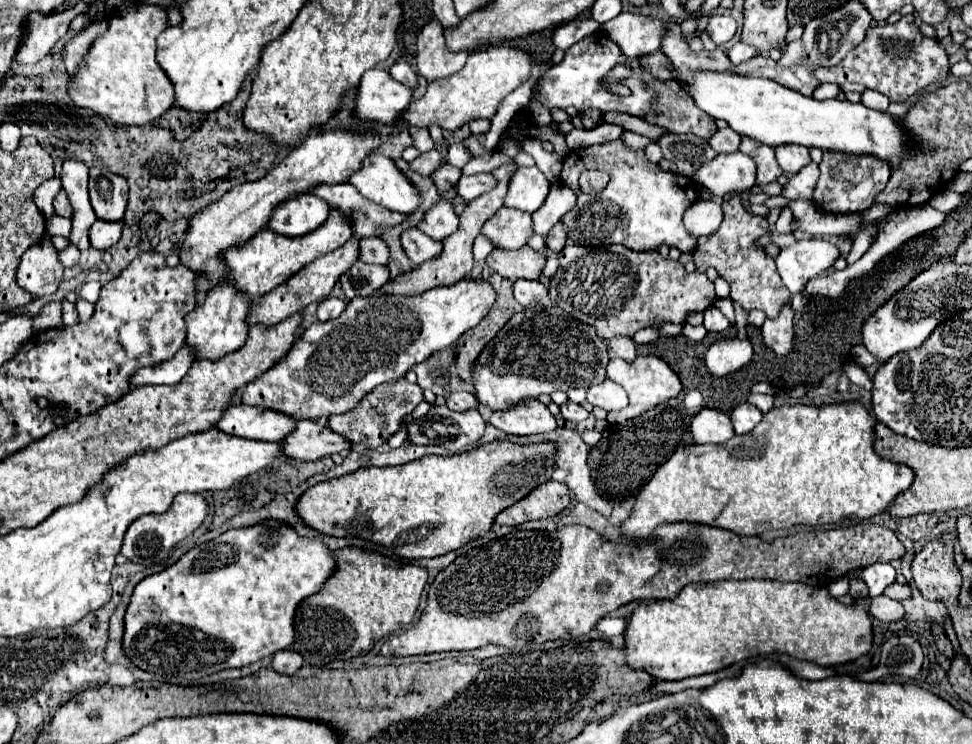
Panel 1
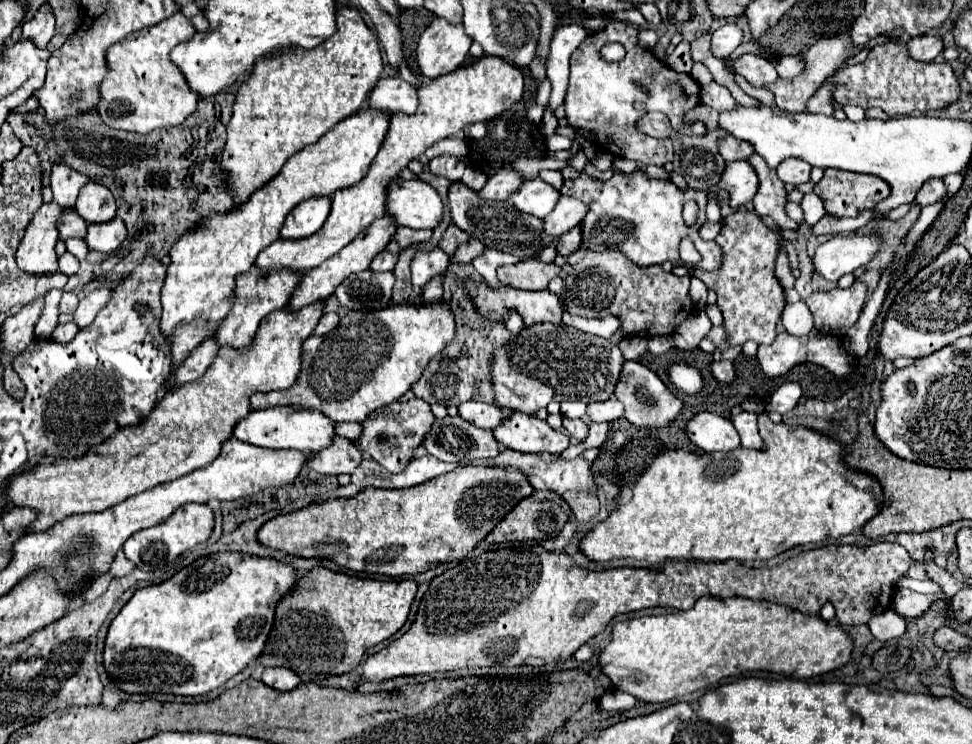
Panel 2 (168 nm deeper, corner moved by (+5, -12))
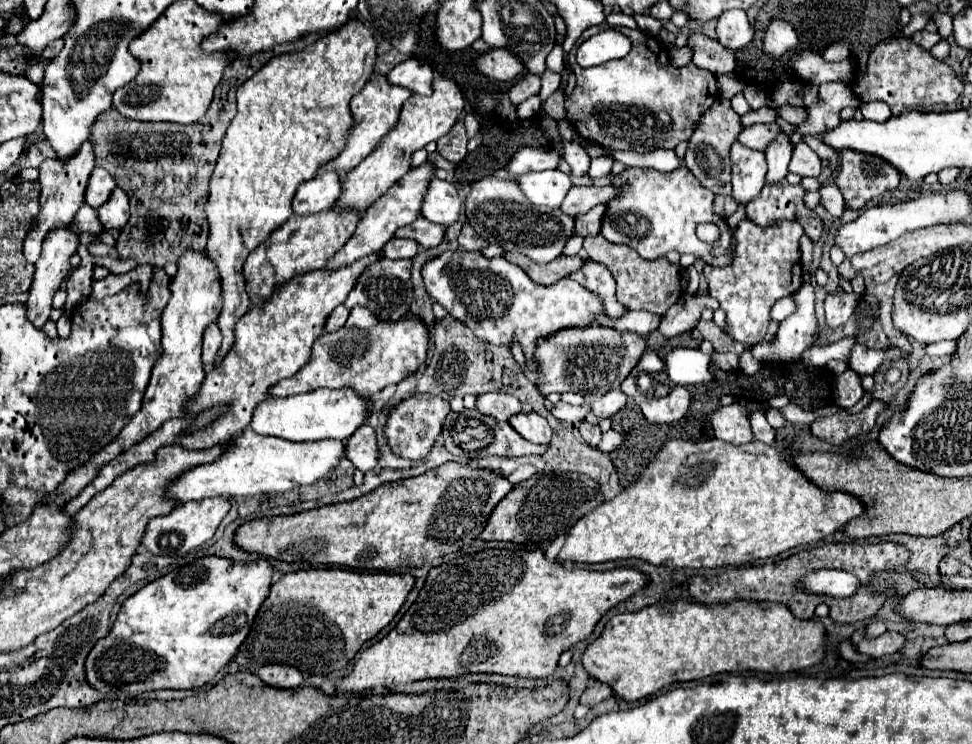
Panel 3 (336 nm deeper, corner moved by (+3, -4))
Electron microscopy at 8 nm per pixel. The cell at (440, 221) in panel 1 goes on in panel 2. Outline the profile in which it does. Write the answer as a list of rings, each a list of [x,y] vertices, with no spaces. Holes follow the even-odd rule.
[[[450,224],[448,230],[446,230],[446,234],[444,234],[444,240],[440,242],[440,248],[442,248],[448,256],[452,256],[452,254],[456,252],[456,248],[458,248],[460,244],[468,242],[468,240],[470,240],[470,234],[466,234],[466,232],[458,230],[458,226]]]

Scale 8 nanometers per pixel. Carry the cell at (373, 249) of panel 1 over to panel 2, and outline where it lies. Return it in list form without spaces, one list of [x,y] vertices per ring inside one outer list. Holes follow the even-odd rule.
[[[386,250],[386,252],[380,252],[380,254],[372,260],[370,268],[372,268],[372,270],[378,270],[378,272],[394,270],[396,260],[398,260],[398,254],[392,254],[392,252],[388,252],[388,250]]]

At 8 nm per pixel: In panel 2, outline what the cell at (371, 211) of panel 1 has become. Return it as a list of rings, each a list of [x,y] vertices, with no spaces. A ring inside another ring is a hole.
[[[398,226],[398,232],[396,232],[396,236],[392,238],[392,242],[388,244],[386,250],[392,250],[394,254],[400,254],[402,250],[406,250],[412,244],[428,242],[430,236],[432,236],[432,230],[414,230],[414,228]]]

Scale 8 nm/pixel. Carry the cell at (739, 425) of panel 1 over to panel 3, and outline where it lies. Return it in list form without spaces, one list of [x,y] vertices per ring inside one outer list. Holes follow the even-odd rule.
[[[762,412],[750,414],[750,424],[752,424],[752,434],[756,440],[764,442],[764,444],[772,444],[776,438],[776,430],[766,422]]]

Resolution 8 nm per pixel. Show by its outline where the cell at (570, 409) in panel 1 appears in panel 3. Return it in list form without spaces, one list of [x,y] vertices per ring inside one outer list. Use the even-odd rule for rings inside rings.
[[[582,420],[582,422],[578,424],[578,430],[580,430],[582,438],[584,438],[588,444],[596,446],[596,444],[600,442],[600,436],[602,436],[602,432],[600,432],[600,428],[598,428],[596,424],[592,424],[592,422],[588,422],[588,420]]]

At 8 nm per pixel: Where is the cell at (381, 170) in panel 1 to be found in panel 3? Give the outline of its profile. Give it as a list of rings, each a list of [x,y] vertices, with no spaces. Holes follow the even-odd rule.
[[[432,178],[422,202],[422,216],[434,224],[450,226],[458,220],[462,202],[452,182]]]

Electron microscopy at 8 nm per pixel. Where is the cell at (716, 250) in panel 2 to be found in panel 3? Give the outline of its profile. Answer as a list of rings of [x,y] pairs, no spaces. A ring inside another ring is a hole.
[[[682,166],[672,172],[658,172],[654,168],[626,168],[612,180],[612,184],[620,188],[620,192],[608,202],[608,210],[604,212],[600,228],[600,234],[604,238],[616,244],[632,246],[646,260],[654,260],[676,250],[680,254],[694,254],[710,266],[728,266],[732,262],[734,252],[726,252],[720,258],[712,258],[712,244],[700,242],[694,232],[698,222],[714,222],[720,228],[720,238],[716,244],[724,250],[730,248],[732,236],[728,232],[728,224],[712,212],[714,194],[708,188],[704,188],[690,174],[688,168]]]

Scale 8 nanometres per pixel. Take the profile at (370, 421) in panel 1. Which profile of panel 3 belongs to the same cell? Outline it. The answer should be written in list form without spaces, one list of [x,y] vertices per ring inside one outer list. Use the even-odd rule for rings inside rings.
[[[412,394],[410,398],[402,400],[400,404],[396,404],[386,420],[384,426],[384,434],[386,434],[386,442],[390,446],[390,450],[398,456],[398,458],[406,458],[406,460],[422,460],[436,436],[442,430],[442,420],[446,418],[446,414],[450,412],[450,404],[446,400],[442,400],[440,396],[430,396],[430,394]]]

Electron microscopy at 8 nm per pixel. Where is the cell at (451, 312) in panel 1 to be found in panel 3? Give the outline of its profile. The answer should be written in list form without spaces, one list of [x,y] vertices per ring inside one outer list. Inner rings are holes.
[[[356,306],[340,330],[326,332],[314,342],[308,364],[294,378],[280,380],[268,392],[274,398],[284,398],[318,388],[352,388],[358,396],[372,400],[386,386],[412,376],[426,360],[426,350],[428,326],[420,318],[404,316],[400,322],[382,322],[370,310]]]

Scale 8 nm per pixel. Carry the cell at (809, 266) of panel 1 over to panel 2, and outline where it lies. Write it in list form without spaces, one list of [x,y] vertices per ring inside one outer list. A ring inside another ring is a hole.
[[[880,234],[834,236],[818,246],[814,256],[814,270],[826,280],[838,282],[840,276],[864,268],[882,248]]]

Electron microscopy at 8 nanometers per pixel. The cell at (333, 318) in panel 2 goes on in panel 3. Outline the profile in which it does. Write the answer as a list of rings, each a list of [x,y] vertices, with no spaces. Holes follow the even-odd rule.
[[[344,304],[336,306],[336,308],[332,310],[332,314],[328,316],[328,320],[326,320],[326,326],[324,326],[324,330],[326,330],[326,332],[336,332],[338,328],[342,328],[342,326],[344,326],[346,318],[348,318],[348,308],[346,308]]]

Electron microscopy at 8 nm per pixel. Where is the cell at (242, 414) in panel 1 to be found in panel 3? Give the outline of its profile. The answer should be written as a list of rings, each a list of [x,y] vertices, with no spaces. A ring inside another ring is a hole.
[[[320,388],[306,394],[294,394],[286,398],[266,398],[256,406],[250,428],[264,436],[276,436],[292,442],[312,442],[312,440],[346,440],[362,426],[368,418],[370,402],[358,398],[350,388],[330,390]]]

